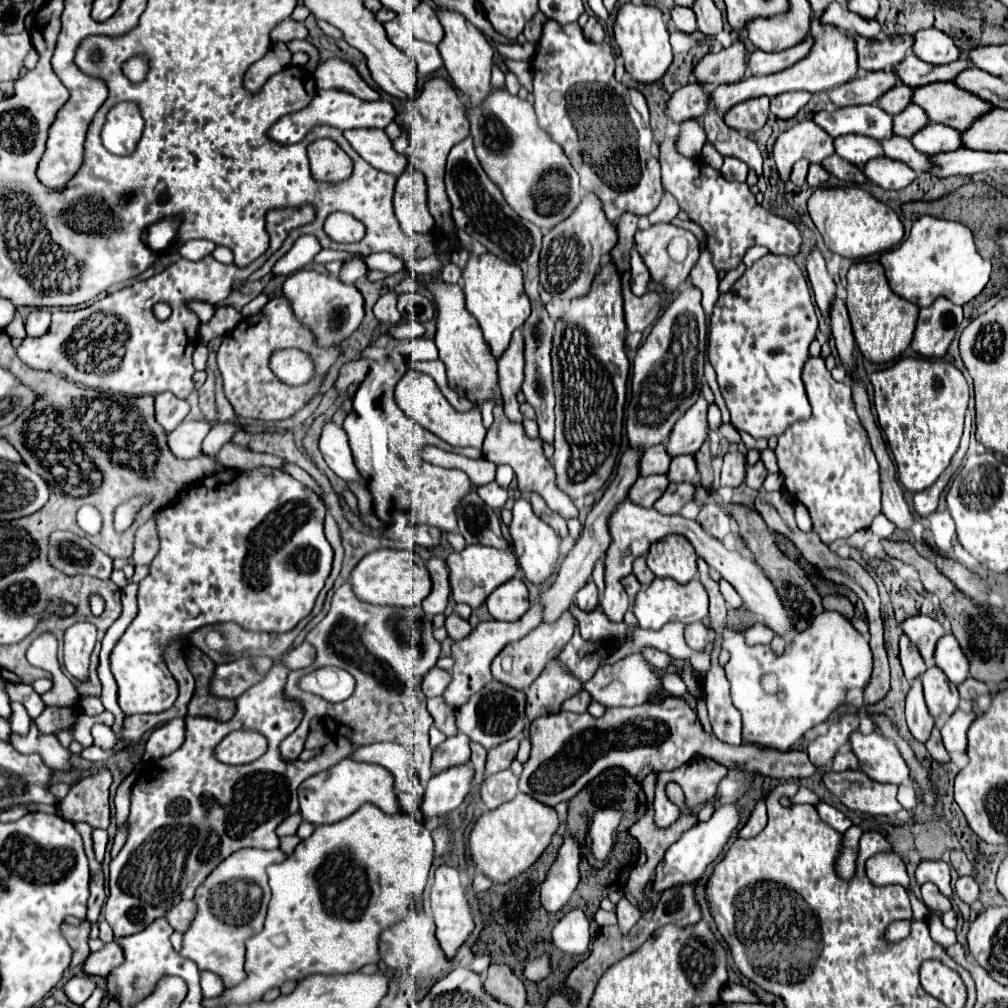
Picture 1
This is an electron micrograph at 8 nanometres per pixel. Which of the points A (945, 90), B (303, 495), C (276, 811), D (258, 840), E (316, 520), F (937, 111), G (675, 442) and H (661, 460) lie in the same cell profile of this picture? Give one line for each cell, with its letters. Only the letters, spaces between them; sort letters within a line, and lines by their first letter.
A F
B E
C D
G
H

